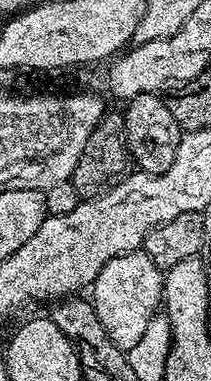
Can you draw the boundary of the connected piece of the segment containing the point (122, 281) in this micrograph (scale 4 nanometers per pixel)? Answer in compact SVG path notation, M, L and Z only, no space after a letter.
M137 250L109 260L90 288L89 298L95 304L95 316L109 335L109 341L113 341L113 345L120 347L124 353L133 349L133 345L141 340L150 319L160 310L163 302L163 277L164 272L157 265L153 265L153 261L149 261L149 257L142 250Z

